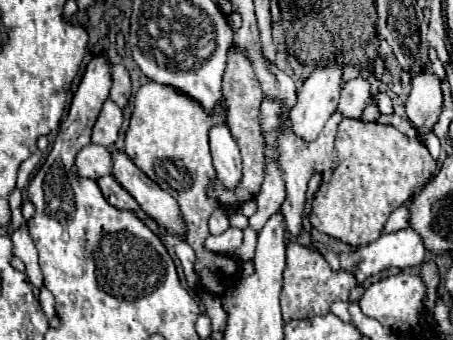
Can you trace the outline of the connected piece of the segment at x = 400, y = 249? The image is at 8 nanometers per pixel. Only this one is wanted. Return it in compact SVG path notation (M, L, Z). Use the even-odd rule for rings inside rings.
M406 228L406 230L392 232L392 234L384 234L382 238L378 238L370 246L364 246L364 248L360 248L356 252L340 254L340 262L342 262L342 270L352 272L356 276L357 283L362 285L368 276L380 274L386 268L406 270L406 268L418 266L420 262L424 262L424 256L426 256L426 248L424 248L424 242L422 242L420 234L414 232L412 228Z

